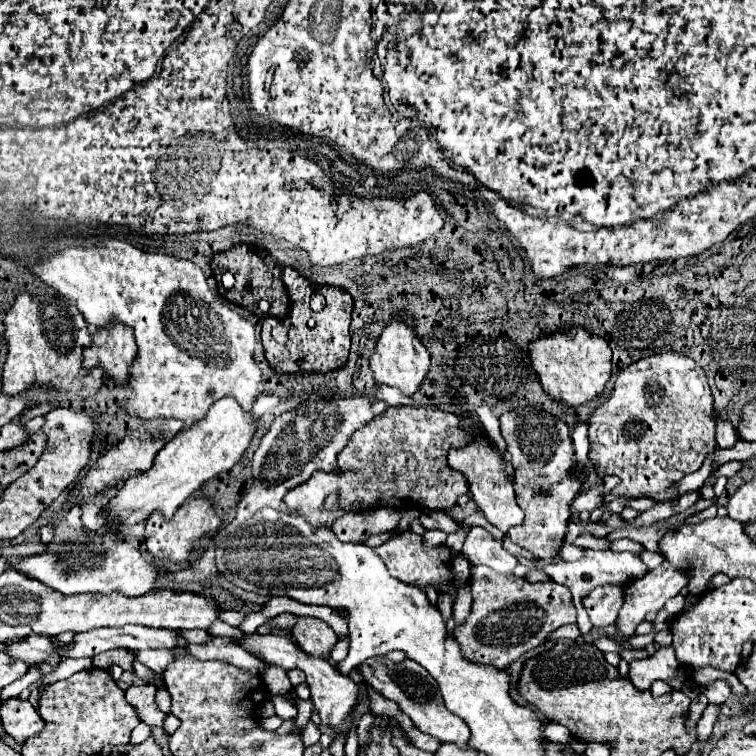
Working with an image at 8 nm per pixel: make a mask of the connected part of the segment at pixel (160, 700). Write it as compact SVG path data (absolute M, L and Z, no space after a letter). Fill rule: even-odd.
M159 688L157 690L157 696L155 696L155 704L157 704L157 708L161 710L161 712L169 712L169 708L171 708L171 694L165 690L165 688Z

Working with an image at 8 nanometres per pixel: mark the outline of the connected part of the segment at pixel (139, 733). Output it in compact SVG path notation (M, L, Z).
M140 723L132 732L130 742L139 744L150 736L151 727L145 723Z

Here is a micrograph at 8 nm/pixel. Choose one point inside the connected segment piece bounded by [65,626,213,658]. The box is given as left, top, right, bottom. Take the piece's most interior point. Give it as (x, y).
(98, 640)

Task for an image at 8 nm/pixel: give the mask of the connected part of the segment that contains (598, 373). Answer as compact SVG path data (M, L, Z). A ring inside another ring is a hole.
M571 328L569 332L553 334L535 340L529 346L531 364L541 380L543 390L555 402L563 402L569 408L579 408L603 394L605 384L611 378L611 348L609 344L589 334L583 328Z

